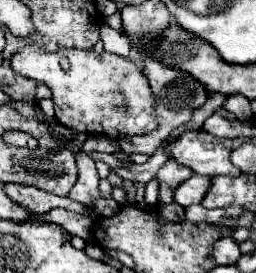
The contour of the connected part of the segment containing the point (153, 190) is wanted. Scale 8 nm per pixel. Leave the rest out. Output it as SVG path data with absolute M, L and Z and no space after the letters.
M152 179L145 185L145 202L149 206L155 206L158 204L158 189L159 185L157 180Z

